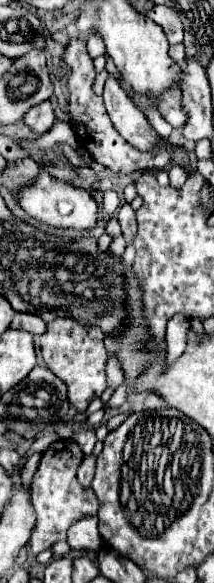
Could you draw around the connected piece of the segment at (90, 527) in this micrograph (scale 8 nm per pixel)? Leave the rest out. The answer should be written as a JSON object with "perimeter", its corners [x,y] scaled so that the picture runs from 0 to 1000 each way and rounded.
{"perimeter":[[[393,887],[318,907],[318,935],[355,945],[458,945],[477,921],[449,904],[449,887]]]}

